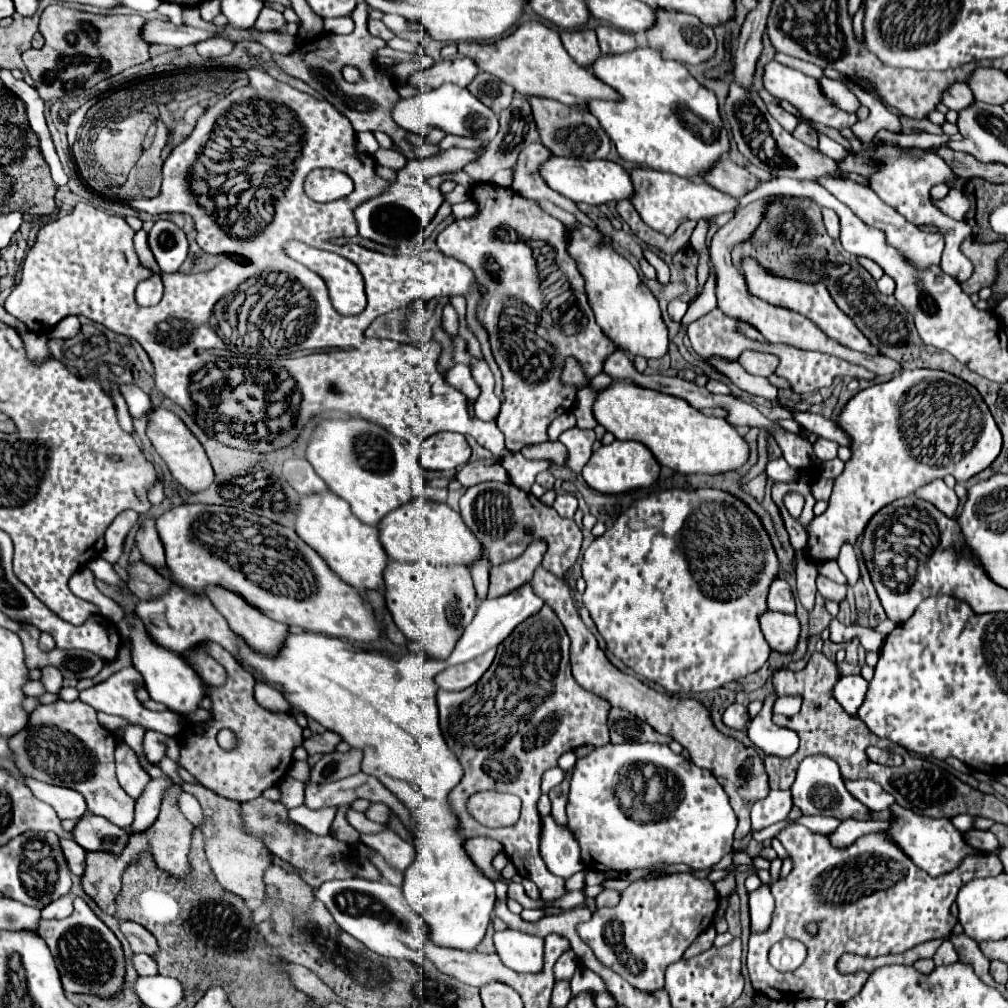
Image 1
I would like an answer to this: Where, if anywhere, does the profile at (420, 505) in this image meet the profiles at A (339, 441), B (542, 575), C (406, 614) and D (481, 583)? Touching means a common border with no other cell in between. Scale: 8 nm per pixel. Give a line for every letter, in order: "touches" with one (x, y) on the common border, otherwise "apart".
A: touches (394, 509)
B: apart
C: touches (430, 564)
D: touches (477, 558)

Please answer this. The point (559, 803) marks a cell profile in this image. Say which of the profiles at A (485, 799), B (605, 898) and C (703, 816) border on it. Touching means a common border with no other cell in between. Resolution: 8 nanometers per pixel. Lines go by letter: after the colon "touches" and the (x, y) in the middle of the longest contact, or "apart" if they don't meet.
A: apart
B: apart
C: touches (567, 797)

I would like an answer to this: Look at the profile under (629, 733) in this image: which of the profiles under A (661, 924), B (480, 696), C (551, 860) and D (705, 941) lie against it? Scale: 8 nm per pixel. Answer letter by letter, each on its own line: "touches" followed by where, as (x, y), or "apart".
A: apart
B: touches (607, 725)
C: apart
D: apart

